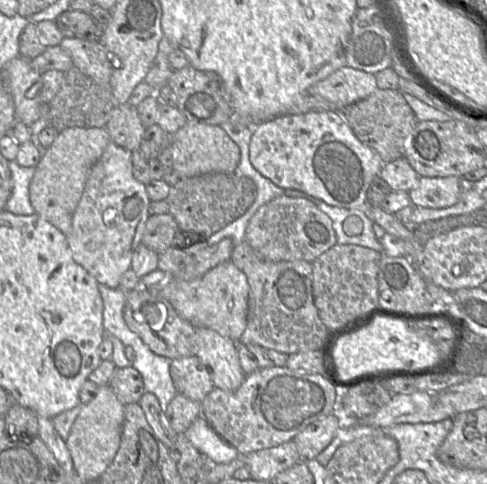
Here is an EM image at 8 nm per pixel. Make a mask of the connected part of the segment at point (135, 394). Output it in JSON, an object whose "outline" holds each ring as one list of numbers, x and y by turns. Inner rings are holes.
{"outline":[[132,366,117,368,108,385,123,405,138,403,145,392,142,376]]}

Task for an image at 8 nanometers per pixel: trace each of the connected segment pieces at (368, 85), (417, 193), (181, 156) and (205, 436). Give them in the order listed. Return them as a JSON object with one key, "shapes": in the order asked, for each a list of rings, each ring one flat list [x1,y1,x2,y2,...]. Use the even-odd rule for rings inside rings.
{"shapes":[[[344,66,314,84,308,94,320,96,337,108,345,108,377,89,375,74]],[[420,177,408,193,414,207,440,209,455,205,460,198,460,177]],[[187,123,171,136,175,169,182,178,203,174,233,174,240,162,240,149,219,125]],[[200,415,183,434,193,446,215,464,230,463,240,454,225,442]]]}

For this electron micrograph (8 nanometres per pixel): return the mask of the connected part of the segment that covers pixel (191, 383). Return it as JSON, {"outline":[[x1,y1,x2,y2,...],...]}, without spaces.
{"outline":[[194,355,171,360,169,371,177,392,198,403,214,389,209,371]]}

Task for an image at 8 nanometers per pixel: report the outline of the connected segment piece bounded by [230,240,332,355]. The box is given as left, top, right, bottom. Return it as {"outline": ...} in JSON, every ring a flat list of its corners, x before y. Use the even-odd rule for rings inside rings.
{"outline":[[245,240,234,247,230,261,246,275,249,284,247,326,237,343,256,344,287,355,314,350,324,353,332,334,321,321,318,309,314,304,312,263,269,261,258,254]]}

